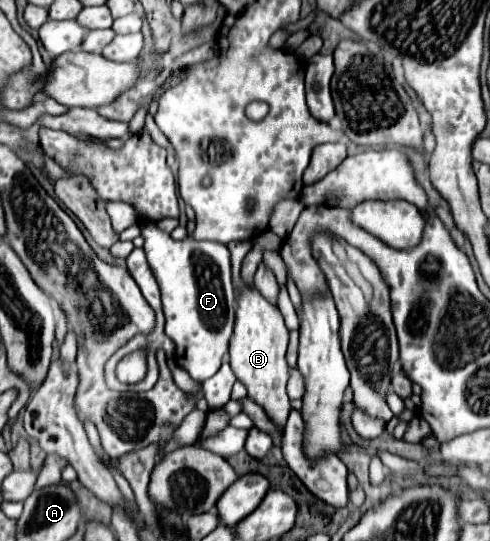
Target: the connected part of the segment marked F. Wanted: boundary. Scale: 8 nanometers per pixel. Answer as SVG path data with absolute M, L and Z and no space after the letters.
M155 221L141 223L141 237L145 239L145 257L161 287L167 319L165 333L177 347L179 367L195 381L205 381L219 371L235 324L237 303L231 283L229 249L217 241L197 241L191 237L175 241L169 233L159 229Z

